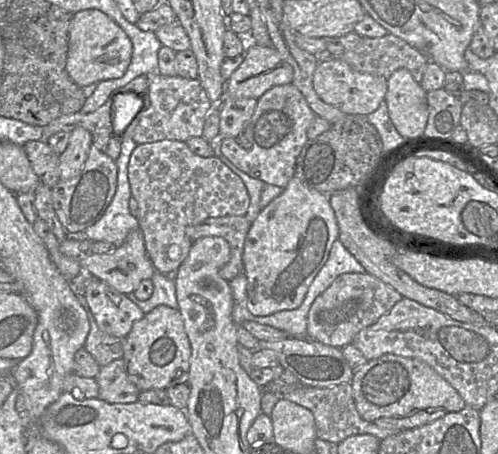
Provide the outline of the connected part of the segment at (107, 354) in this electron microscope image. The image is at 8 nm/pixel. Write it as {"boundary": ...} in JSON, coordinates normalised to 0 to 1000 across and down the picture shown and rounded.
{"boundary":[[[153,648],[153,654],[169,678],[181,709],[181,727],[167,767],[187,784],[201,808],[245,789],[251,773],[253,744],[231,742],[205,731],[193,714],[171,652]]]}

